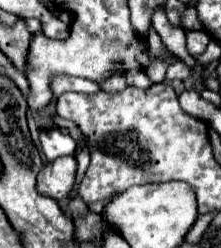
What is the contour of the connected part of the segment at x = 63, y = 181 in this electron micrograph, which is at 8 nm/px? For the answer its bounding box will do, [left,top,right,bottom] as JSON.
[36,157,76,201]

